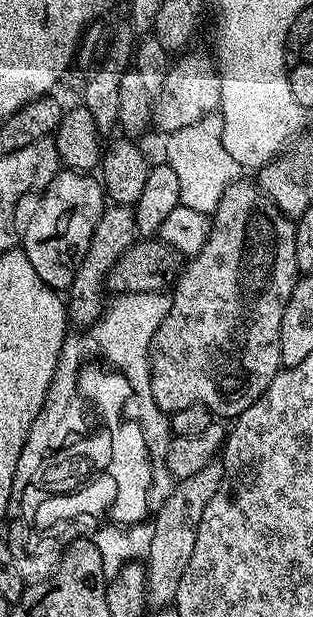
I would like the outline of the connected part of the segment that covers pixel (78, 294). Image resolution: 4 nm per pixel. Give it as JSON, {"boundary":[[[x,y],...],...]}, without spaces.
{"boundary":[[[110,204],[99,215],[99,223],[95,223],[95,231],[91,235],[91,247],[87,247],[87,255],[83,255],[83,263],[79,263],[75,279],[67,290],[67,317],[77,327],[94,325],[101,318],[107,305],[107,288],[105,277],[115,267],[115,263],[131,246],[139,240],[135,211],[132,205]]]}

